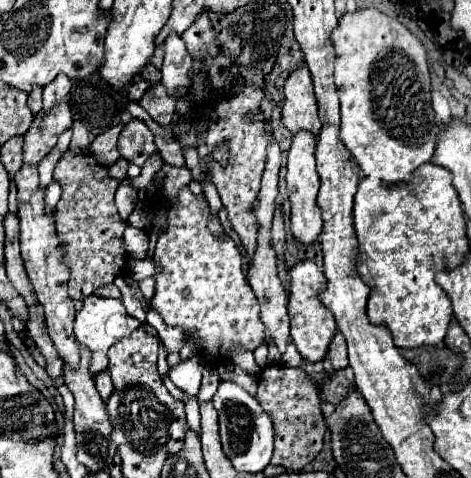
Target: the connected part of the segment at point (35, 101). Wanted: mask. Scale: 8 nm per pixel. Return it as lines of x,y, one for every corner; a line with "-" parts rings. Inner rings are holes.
32,87
32,91
28,93
28,107
34,115
38,115
38,111
42,109
42,87

